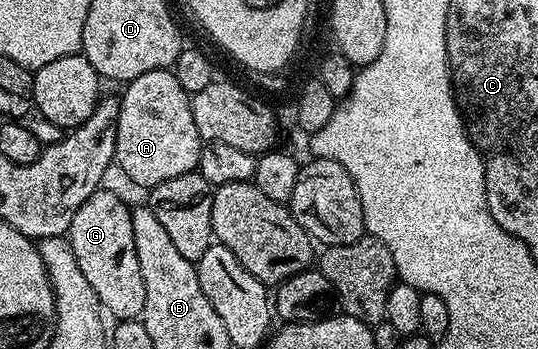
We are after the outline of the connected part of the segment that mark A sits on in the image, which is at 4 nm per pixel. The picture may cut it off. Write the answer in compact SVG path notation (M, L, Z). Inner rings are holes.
M160 68L147 74L139 74L139 78L128 81L124 85L125 93L120 93L121 109L117 123L117 155L116 167L125 171L125 176L133 184L144 190L152 190L157 185L171 178L179 178L179 174L187 174L197 167L197 159L203 143L199 130L195 130L195 122L191 114L191 96L179 86L172 70Z

